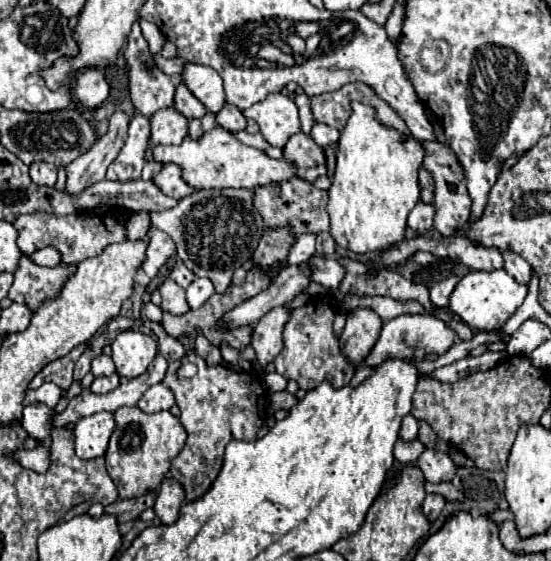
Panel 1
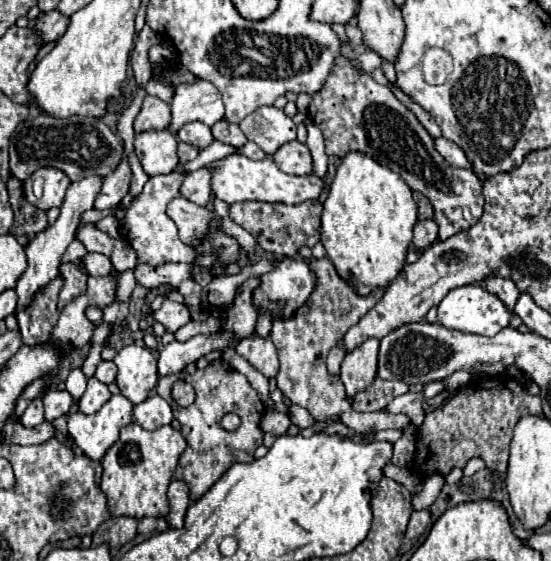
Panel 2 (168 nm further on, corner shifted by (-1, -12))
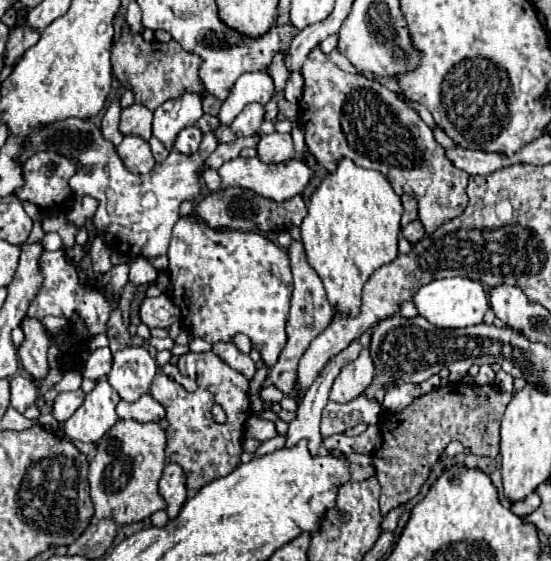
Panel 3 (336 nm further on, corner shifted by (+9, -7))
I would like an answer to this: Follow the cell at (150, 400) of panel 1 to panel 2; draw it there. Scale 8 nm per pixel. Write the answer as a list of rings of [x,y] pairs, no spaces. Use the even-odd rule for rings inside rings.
[[[152,394],[148,400],[134,406],[134,420],[144,430],[156,430],[160,426],[166,426],[172,422],[172,408],[170,404],[160,398],[158,394]]]

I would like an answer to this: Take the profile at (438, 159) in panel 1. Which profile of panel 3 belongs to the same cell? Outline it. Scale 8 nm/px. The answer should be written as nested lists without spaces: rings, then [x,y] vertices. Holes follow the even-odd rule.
[[[320,47],[310,51],[302,65],[302,77],[304,97],[300,101],[300,119],[306,147],[322,167],[332,171],[338,157],[348,157],[364,169],[382,171],[398,195],[408,193],[418,199],[418,219],[428,235],[442,223],[464,213],[468,205],[468,173],[456,169],[446,159],[444,147],[432,137],[432,129],[396,93],[382,87],[374,77],[342,71]]]

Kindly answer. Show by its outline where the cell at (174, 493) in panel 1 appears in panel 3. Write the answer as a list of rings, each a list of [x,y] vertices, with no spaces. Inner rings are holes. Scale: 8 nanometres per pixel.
[[[170,463],[166,465],[162,479],[158,483],[158,491],[166,501],[166,513],[168,519],[174,519],[186,501],[186,487],[184,487],[184,471],[180,465]]]

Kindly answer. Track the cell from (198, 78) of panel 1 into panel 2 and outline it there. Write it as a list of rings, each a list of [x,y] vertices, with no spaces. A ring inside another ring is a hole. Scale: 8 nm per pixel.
[[[196,80],[194,84],[176,86],[176,96],[172,100],[172,122],[170,130],[176,134],[188,122],[204,122],[214,126],[224,118],[224,104],[218,88],[208,80]]]

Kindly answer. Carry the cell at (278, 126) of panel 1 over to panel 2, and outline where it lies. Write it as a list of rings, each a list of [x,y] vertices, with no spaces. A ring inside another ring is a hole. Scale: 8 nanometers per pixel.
[[[262,106],[248,114],[240,128],[248,140],[258,144],[266,154],[274,154],[282,144],[296,140],[296,124],[282,110]]]

